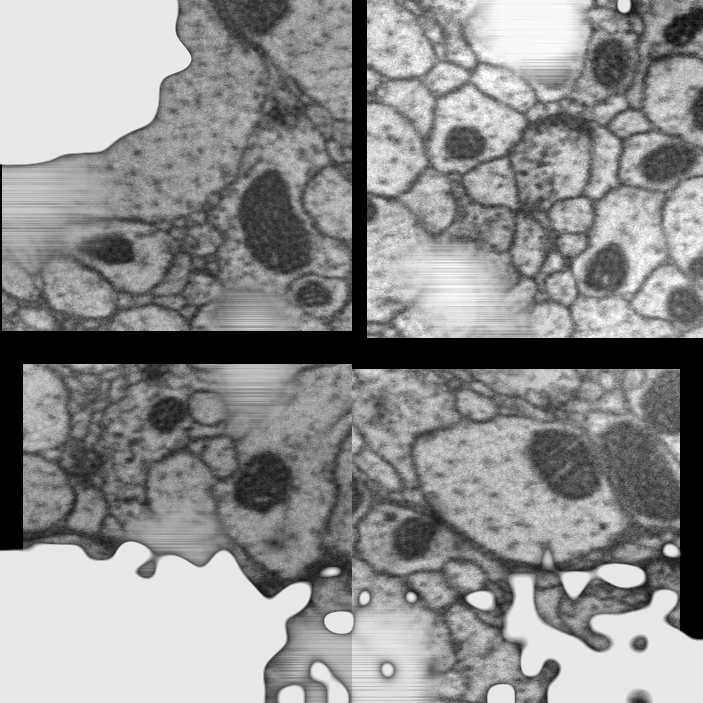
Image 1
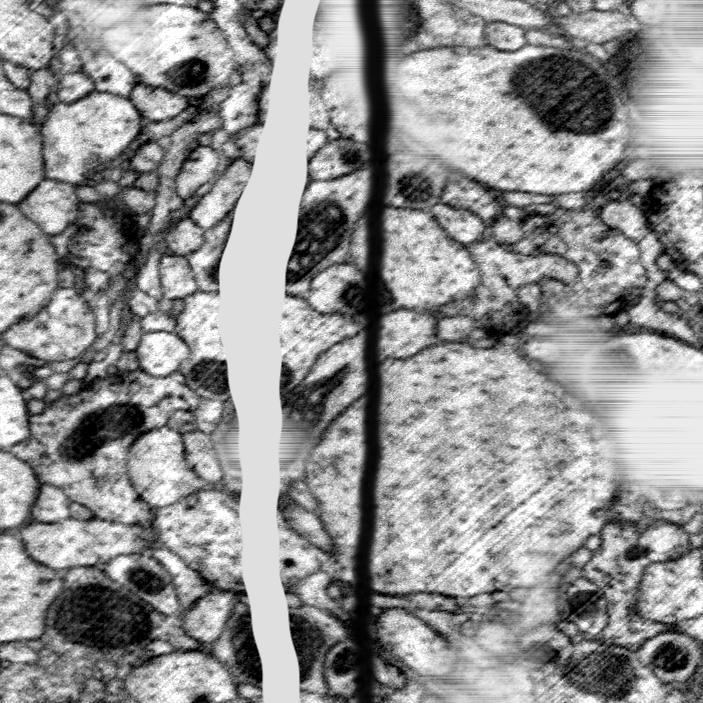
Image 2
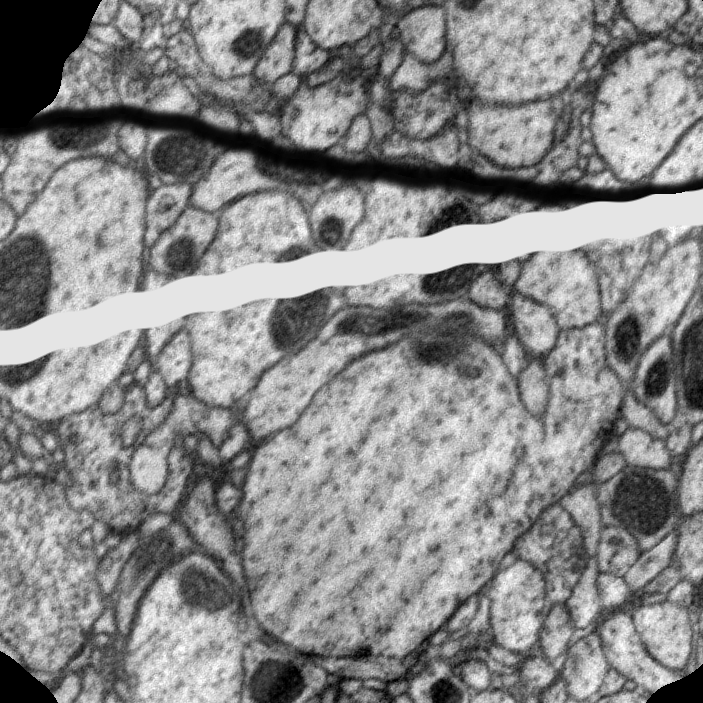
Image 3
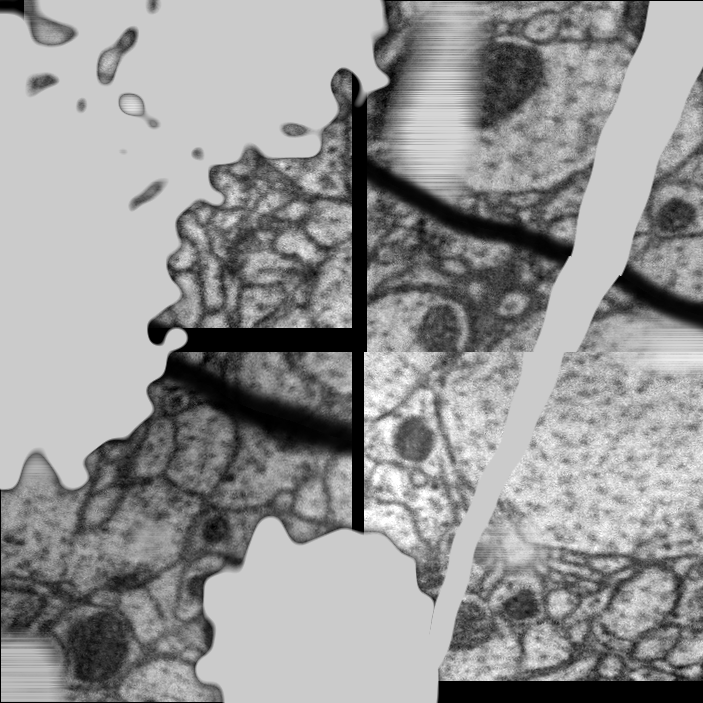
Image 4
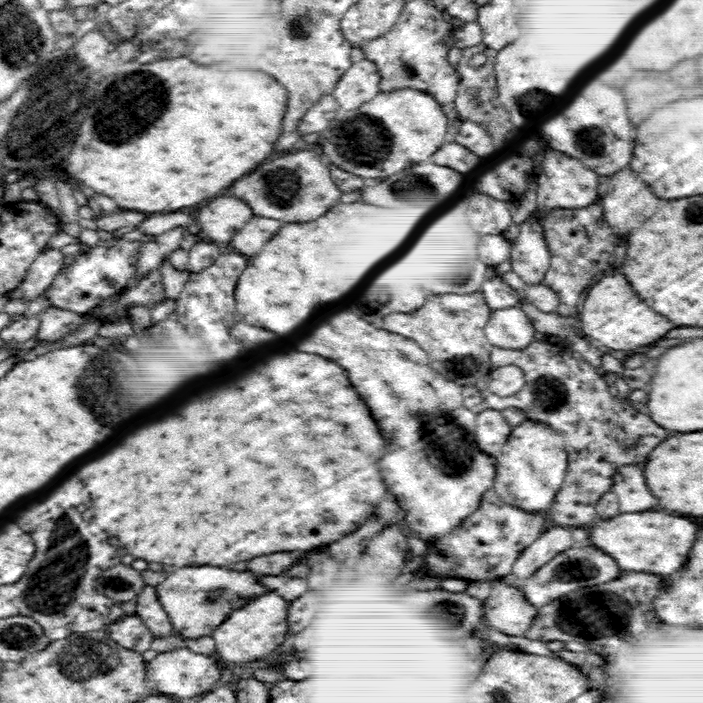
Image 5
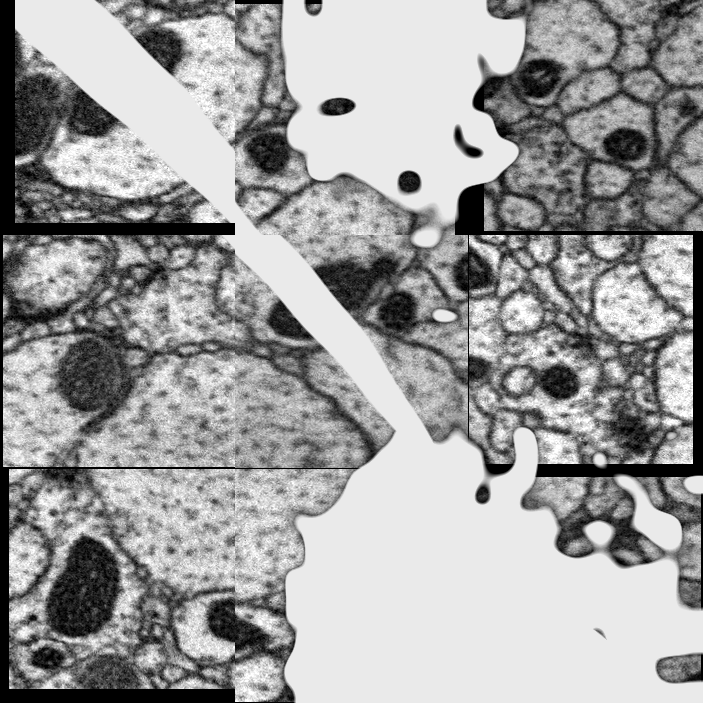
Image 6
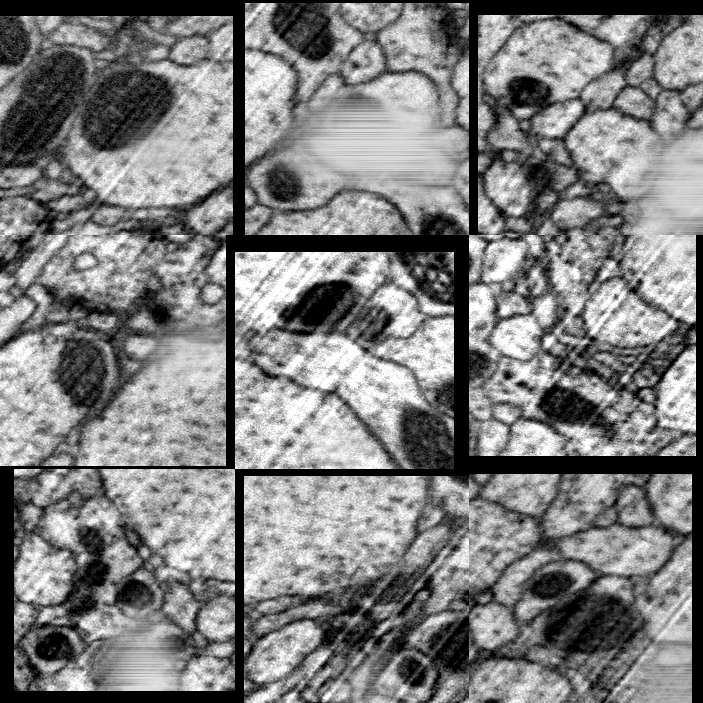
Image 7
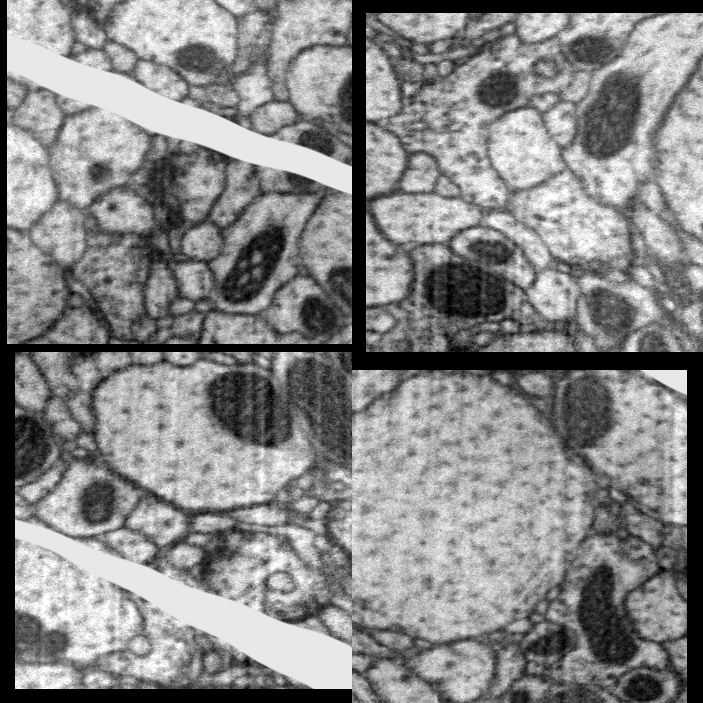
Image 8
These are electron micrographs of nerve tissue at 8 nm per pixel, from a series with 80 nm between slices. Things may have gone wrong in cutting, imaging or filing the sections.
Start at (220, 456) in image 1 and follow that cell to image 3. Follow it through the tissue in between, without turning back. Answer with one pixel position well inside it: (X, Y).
(534, 326)

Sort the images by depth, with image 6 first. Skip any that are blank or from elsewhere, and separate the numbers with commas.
6, 1, 5, 8, 7, 2, 4, 3

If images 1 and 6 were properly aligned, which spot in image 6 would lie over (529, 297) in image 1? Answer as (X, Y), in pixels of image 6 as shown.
(544, 292)

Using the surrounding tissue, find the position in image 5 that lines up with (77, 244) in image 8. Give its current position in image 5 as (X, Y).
(611, 212)

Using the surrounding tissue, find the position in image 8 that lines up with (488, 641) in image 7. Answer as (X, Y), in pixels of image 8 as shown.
(562, 313)

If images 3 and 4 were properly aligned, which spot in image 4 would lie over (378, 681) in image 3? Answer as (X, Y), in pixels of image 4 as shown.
(493, 534)

